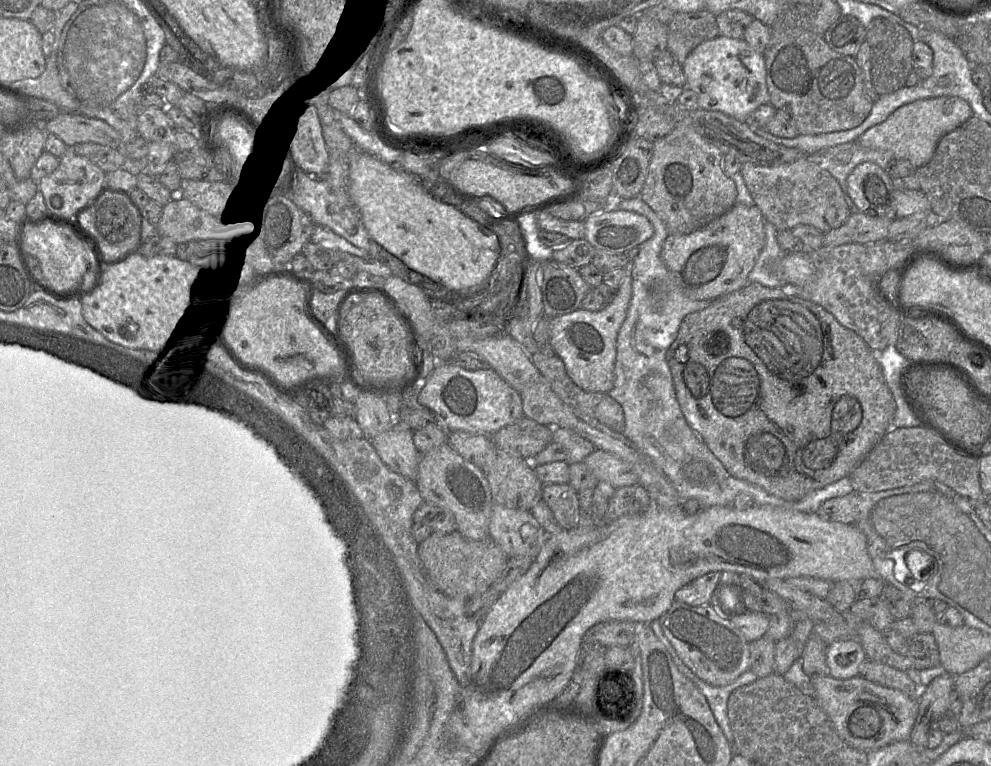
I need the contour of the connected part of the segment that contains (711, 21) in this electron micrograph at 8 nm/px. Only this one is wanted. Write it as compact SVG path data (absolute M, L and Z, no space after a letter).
M709 10L675 13L668 23L667 49L683 65L697 45L718 35L716 15Z

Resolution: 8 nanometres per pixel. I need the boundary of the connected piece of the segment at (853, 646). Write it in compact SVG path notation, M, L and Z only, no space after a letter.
M857 638L836 640L826 649L826 663L830 675L836 679L859 676L861 664L867 659Z

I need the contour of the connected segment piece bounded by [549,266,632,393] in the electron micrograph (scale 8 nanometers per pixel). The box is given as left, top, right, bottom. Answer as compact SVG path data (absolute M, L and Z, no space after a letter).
M629 266L623 267L627 273L623 277L615 297L599 311L577 309L571 313L550 319L550 343L564 363L565 370L573 383L586 392L608 393L614 385L614 365L616 358L616 339L623 324L632 297L632 277Z

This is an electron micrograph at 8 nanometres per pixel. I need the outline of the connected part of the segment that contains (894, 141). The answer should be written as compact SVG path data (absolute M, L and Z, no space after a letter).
M957 96L920 99L897 108L885 121L860 135L856 142L865 148L888 151L893 158L908 160L916 168L920 168L932 159L940 139L972 116L971 106Z

